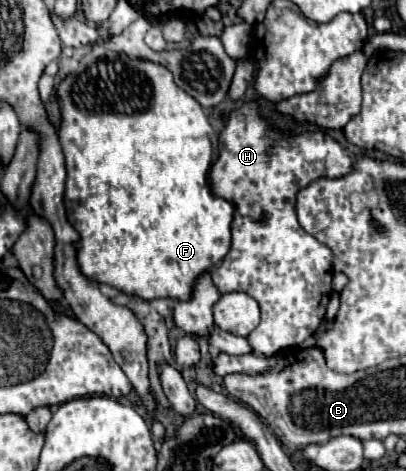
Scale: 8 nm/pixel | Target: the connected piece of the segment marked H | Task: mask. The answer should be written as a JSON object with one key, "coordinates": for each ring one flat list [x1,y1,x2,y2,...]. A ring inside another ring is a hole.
{"coordinates":[[245,102,227,116,227,124,219,134,219,158,211,166,211,190,213,194,229,200,235,206,235,216,231,224,231,250,223,258,223,264,211,272,213,284,221,294,245,292,253,296,261,306,261,324,247,336,253,346,253,354,271,356,279,350,301,344,311,336,321,320,325,318,325,308,331,294,331,250,309,236,297,222,295,196,299,190,309,186,319,178,341,178,353,170,355,158,323,130,291,134,273,128,267,118,263,118,259,102]]}

